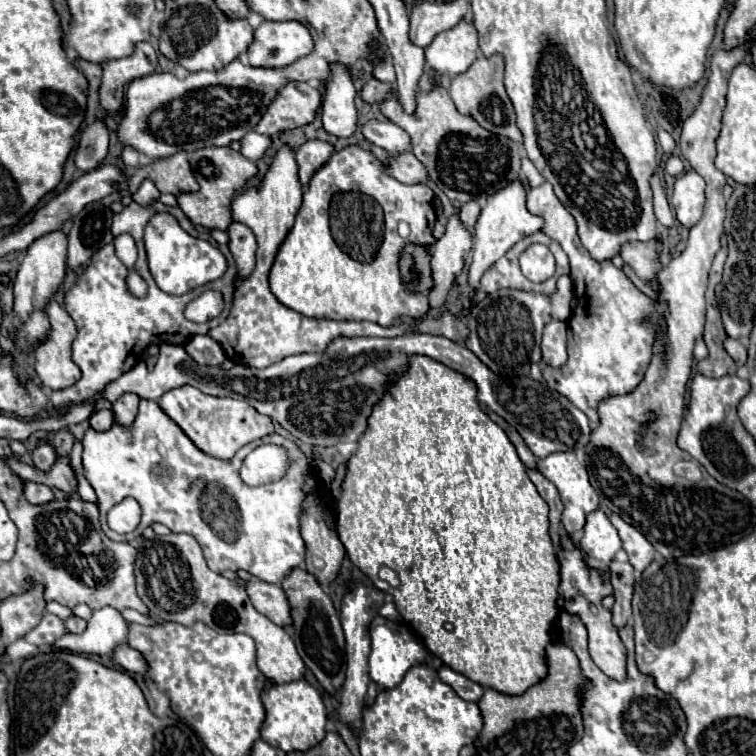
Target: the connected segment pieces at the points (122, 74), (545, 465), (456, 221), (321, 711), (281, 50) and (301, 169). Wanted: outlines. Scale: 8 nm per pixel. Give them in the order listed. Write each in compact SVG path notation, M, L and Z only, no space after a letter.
M138 43L130 57L122 57L118 61L108 61L102 65L102 85L100 85L100 105L104 111L104 119L108 115L116 115L122 109L124 101L124 85L134 81L136 77L144 77L156 71L156 51L150 43Z
M568 451L568 453L552 453L552 455L544 457L544 459L538 459L538 471L546 479L550 479L556 485L558 493L560 493L560 499L562 499L562 505L564 505L564 511L562 511L562 525L564 525L564 529L570 535L580 533L584 523L586 523L588 513L598 509L598 495L596 495L594 487L588 481L586 469L580 467L576 455L572 451Z
M454 215L448 221L444 237L440 237L430 251L430 269L434 285L428 291L428 303L430 309L440 309L444 307L454 279L464 269L466 257L472 251L472 233L468 229L462 229L460 217Z
M298 679L292 683L272 683L262 691L262 703L266 719L262 725L262 739L282 751L306 751L322 741L326 735L326 707L320 693L306 681Z
M264 21L254 31L254 43L248 47L252 67L280 69L306 57L314 49L310 31L298 21Z
M306 141L296 151L296 163L298 163L298 179L306 187L312 179L312 175L330 159L334 147L326 141Z

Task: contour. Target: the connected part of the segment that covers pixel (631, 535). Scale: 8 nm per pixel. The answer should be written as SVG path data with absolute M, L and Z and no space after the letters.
M610 515L610 521L620 533L624 549L626 549L626 553L630 557L630 565L636 571L644 571L654 559L654 547L648 543L648 539L640 531L636 531L632 525L622 521L622 517Z

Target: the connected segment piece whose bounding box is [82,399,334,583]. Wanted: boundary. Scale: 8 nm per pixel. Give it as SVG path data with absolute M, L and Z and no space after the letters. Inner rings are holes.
M142 399L138 415L130 427L114 423L108 431L88 429L82 443L84 477L100 499L102 531L114 541L120 541L120 535L108 529L106 513L122 499L134 497L142 507L142 521L136 531L126 535L128 539L142 535L150 523L158 521L172 533L192 535L200 543L212 571L222 573L228 569L244 569L266 583L280 583L292 569L304 569L306 547L300 537L300 515L306 499L304 481L308 477L316 477L316 489L322 489L326 525L334 527L332 501L324 495L324 485L314 473L310 457L306 457L294 441L278 433L244 445L232 459L216 459L200 451L156 401ZM264 443L286 447L292 465L278 483L260 487L244 485L240 479L240 465L250 449Z

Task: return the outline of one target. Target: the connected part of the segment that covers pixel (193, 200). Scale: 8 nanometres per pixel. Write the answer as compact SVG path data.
M206 147L188 155L190 167L194 171L196 181L200 183L198 193L182 193L178 195L178 205L186 213L186 217L194 225L202 225L208 229L222 229L226 231L232 223L232 199L238 189L242 189L248 179L252 179L258 169L256 163L246 159L242 153L230 147Z

